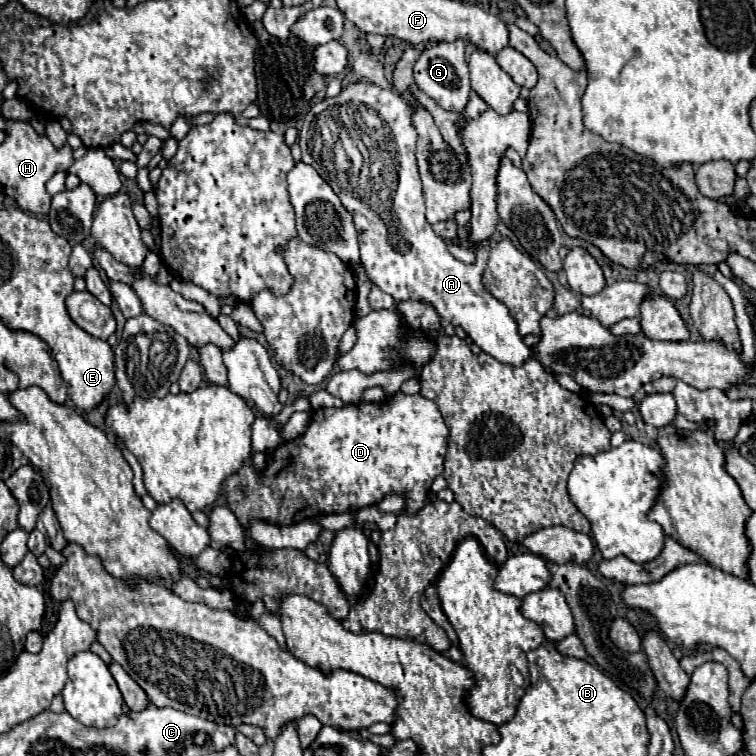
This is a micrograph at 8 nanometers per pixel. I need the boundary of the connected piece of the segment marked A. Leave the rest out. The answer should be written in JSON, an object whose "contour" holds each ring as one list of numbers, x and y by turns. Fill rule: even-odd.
{"contour":[[358,82,358,84,350,84,348,88,344,88,336,98,332,100,322,100,320,104,312,106,310,112,304,118,304,126,298,134,298,142,302,146,302,162,310,164,318,170,318,174,334,188,334,192,338,194,338,198,342,200,344,208,354,216,354,224,358,228,358,232,362,236,358,236,360,240,360,256,362,256,362,264,366,266,366,272,370,276,370,282,374,282,376,286,380,286,384,292,388,292,396,302,402,300,424,300,430,302,436,312,440,314,440,318,452,322,454,326,462,326,466,330,466,334,472,338,472,342,476,342,486,354,494,356,498,362,504,364,512,364,512,366,522,366,526,360,534,358,536,352,534,348,526,346,522,336,518,334,518,326,514,322,514,318,510,316,508,308,496,300,492,294,488,294,482,286,482,275,486,268,487,259,491,249,491,239,483,241,476,250,476,260,473,264,464,264,460,260,456,260,450,252,446,242,434,234,432,226,428,224,428,220,424,218,424,196,422,196,422,182,420,182,420,174,418,174,418,166,416,166,416,156,414,156,414,146,416,146,416,130,412,126,412,108,410,104,400,98,398,94,394,94,392,90,384,90,376,84,366,84,366,82],[328,106,340,106,344,110,350,110,354,106,366,106,376,110,376,114,380,116,382,124,388,126,388,134,378,134,372,130,364,130,364,148,366,148,366,158,364,164,358,172,358,176,354,174,344,174,338,178,338,174,328,176,328,164,322,160,322,150,332,150,330,142,326,142,324,134,322,134,322,114,318,114,318,108,328,110]]}

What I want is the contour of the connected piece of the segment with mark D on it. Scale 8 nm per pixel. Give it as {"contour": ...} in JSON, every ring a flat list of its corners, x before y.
{"contour":[[396,392,382,402,358,402,342,408,322,408,310,418,308,430,282,446,278,446,262,474,254,472,252,462,246,462,240,472,224,482,228,508,238,516,240,524,248,528,252,518,266,520,270,524,290,524,300,518,312,518,322,514,342,514,364,506,374,506,388,494,400,494,404,498,404,510,400,514,416,514,424,506,430,484,444,472,444,458,448,452,448,428,436,406,436,402,422,394]]}

